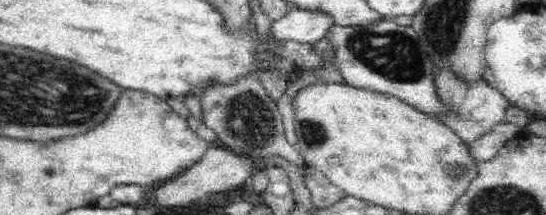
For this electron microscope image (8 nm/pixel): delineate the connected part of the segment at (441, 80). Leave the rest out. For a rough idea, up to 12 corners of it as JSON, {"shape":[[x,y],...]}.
{"shape":[[450,70],[434,78],[433,117],[466,144],[505,122],[495,87]]}

